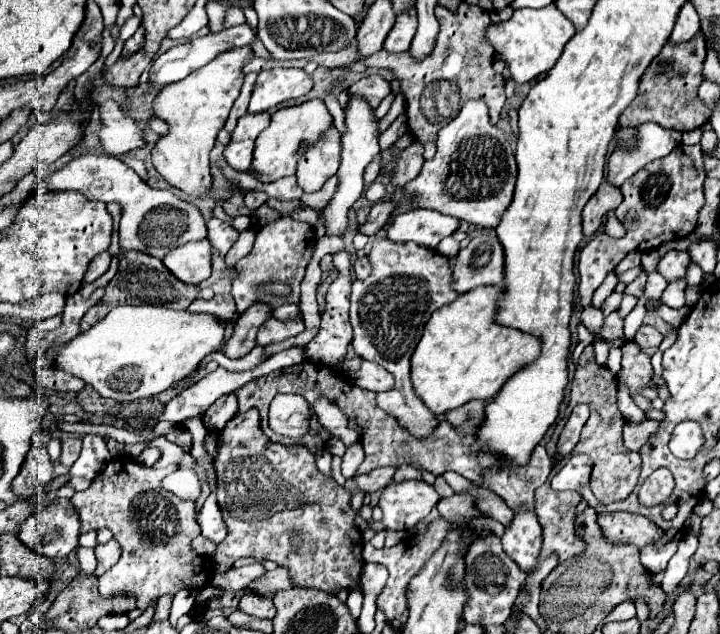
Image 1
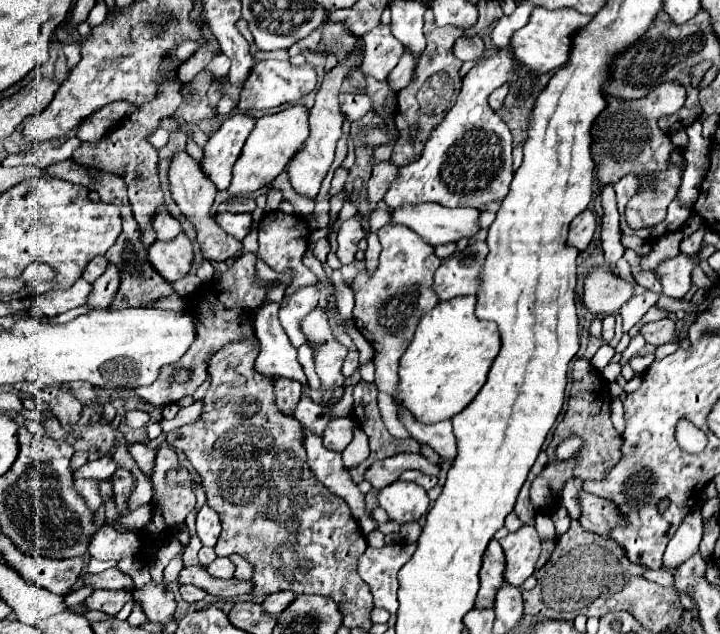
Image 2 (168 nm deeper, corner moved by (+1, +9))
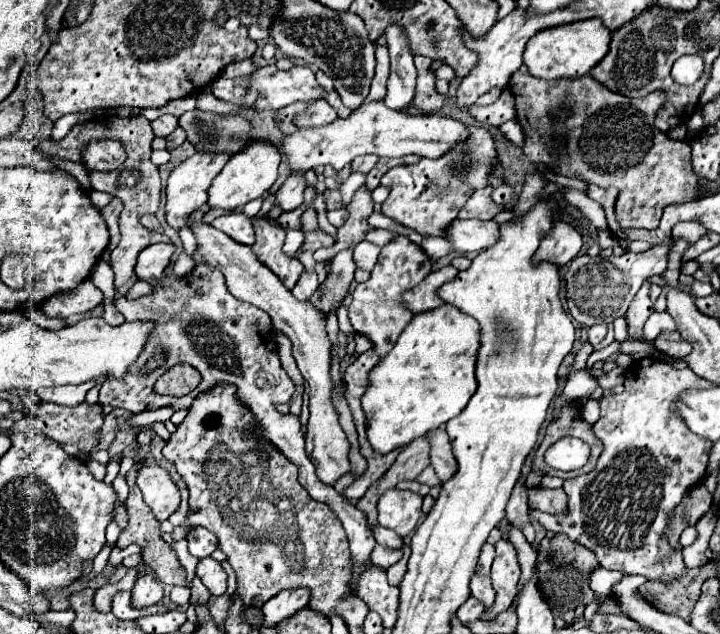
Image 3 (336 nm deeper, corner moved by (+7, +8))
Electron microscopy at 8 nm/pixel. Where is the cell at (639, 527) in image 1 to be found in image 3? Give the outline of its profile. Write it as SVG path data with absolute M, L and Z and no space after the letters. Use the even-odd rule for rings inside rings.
M527 488L527 500L529 508L541 510L547 514L565 514L567 512L567 494L563 488L551 490L551 488Z

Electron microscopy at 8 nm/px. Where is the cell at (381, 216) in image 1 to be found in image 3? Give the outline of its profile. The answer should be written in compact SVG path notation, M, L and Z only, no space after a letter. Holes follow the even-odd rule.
M343 250L333 258L325 286L319 288L313 298L309 298L309 302L321 310L323 318L327 318L331 312L337 312L337 308L349 294L349 284L353 282L355 272L355 262L351 254L351 250Z

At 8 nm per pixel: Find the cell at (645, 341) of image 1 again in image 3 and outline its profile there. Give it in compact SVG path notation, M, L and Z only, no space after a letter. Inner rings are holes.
M663 332L663 334L653 342L653 346L655 346L659 352L663 352L663 354L667 354L667 356L673 356L673 358L685 358L685 356L689 354L689 350L691 350L689 342L685 342L679 332Z

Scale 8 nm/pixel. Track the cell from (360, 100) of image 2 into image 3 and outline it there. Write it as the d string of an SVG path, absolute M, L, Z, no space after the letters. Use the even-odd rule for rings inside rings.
M317 100L317 102L309 104L309 108L303 114L295 114L293 124L297 128L311 128L311 126L331 124L333 120L337 120L335 110L325 100Z

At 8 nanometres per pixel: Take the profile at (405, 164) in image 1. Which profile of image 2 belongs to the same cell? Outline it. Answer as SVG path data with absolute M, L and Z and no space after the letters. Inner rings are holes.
M381 161L373 167L373 175L367 183L367 197L371 203L377 203L385 197L391 181L395 181L395 173L399 173L399 167L395 167L393 161Z

